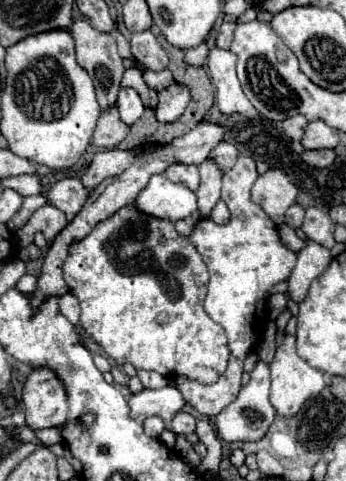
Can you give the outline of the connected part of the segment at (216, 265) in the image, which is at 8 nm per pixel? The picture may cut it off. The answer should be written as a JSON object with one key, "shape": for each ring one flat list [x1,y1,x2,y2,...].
{"shape":[[238,156,234,168,222,176,222,200,230,208,230,220,226,224,202,220,190,234,190,242,200,252,204,264,208,266,208,272,212,272,204,310,226,330,230,346,228,368,216,384,200,384,188,378,174,378,184,400,204,416,218,416,238,396,242,388,244,358,260,336,262,312,268,292,278,282,288,280,296,266,296,254,280,242,276,224,250,198,250,190,256,178,256,162,248,156]]}

